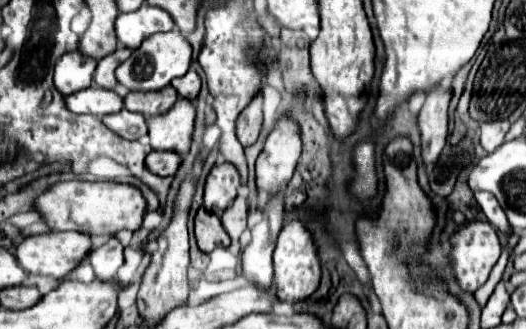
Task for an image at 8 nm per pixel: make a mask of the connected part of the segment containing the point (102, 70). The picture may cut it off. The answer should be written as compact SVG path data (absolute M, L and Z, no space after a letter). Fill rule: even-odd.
M119 46L115 52L111 52L109 56L101 58L97 62L97 70L93 74L93 84L99 86L99 88L113 88L117 84L115 80L115 68L127 60L131 54L131 50L127 50L125 46Z

